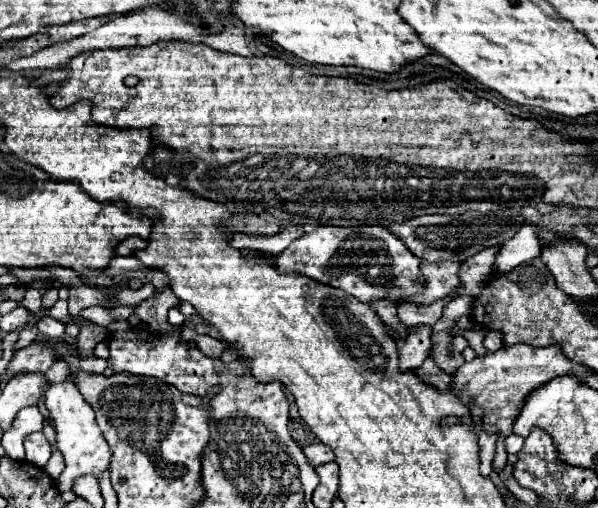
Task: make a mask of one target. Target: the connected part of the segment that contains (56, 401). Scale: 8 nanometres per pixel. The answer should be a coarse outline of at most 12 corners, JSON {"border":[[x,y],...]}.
{"border":[[56,360],[46,370],[46,408],[66,468],[56,480],[98,478],[110,448],[90,404]]}

